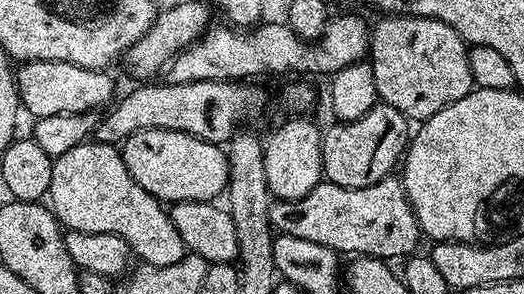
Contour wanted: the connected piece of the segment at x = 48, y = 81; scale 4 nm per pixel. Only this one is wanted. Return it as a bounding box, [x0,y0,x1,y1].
[17,59,115,119]

